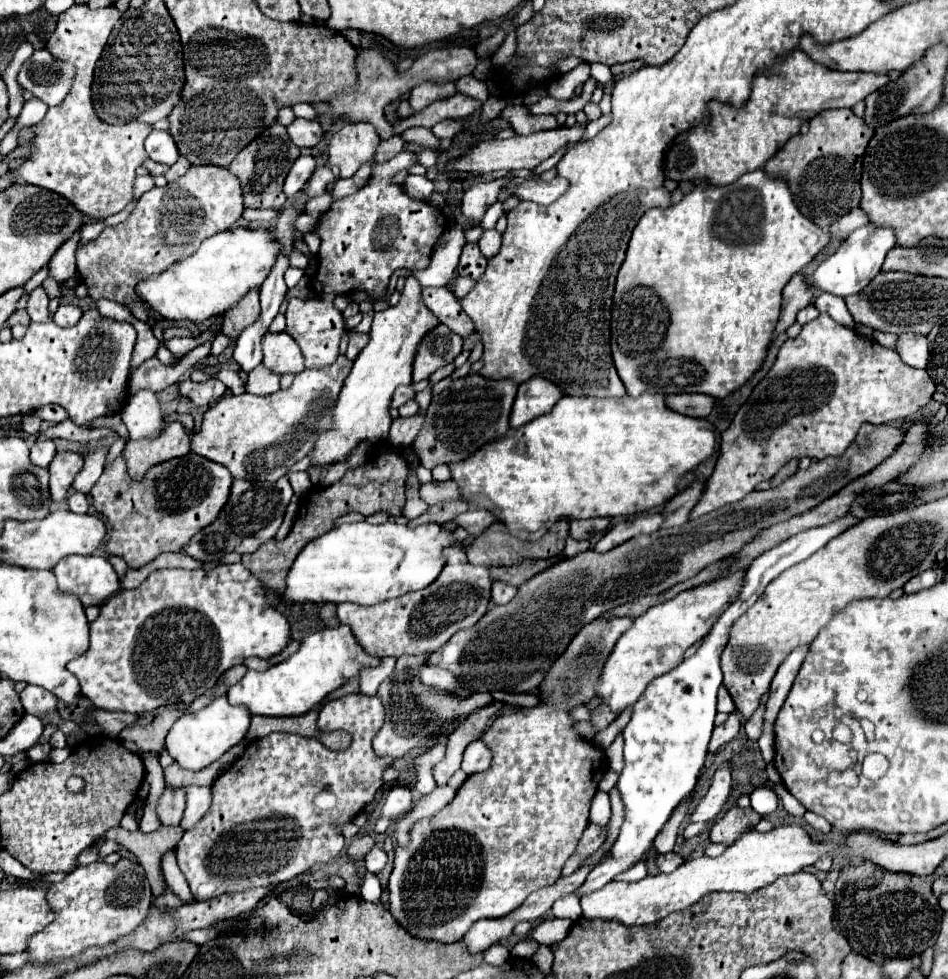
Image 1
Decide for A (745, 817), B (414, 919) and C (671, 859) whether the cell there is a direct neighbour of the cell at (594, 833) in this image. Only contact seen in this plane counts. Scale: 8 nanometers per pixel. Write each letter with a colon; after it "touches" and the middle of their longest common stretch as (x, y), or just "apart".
A: apart
B: touches (575, 849)
C: apart

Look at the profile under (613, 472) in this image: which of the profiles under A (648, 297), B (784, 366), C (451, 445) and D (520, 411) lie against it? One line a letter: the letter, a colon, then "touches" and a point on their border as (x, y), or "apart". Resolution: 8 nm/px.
A: touches (645, 392)
B: touches (718, 441)
C: touches (479, 450)
D: touches (540, 415)

